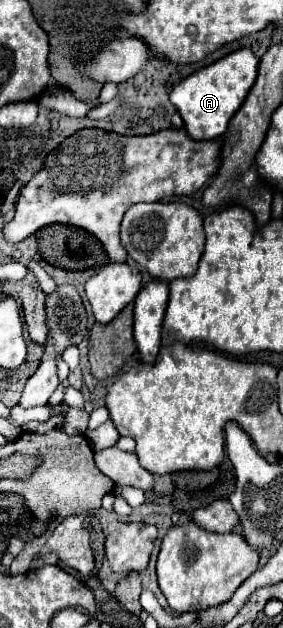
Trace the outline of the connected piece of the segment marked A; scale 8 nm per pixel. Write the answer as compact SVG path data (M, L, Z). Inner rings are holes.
M243 47L219 59L217 63L199 69L197 73L189 75L187 79L183 79L179 85L173 87L171 103L181 113L185 129L191 139L195 141L215 139L227 131L229 119L243 105L249 89L255 83L257 65L259 65L259 59L253 55L253 51L249 47Z

